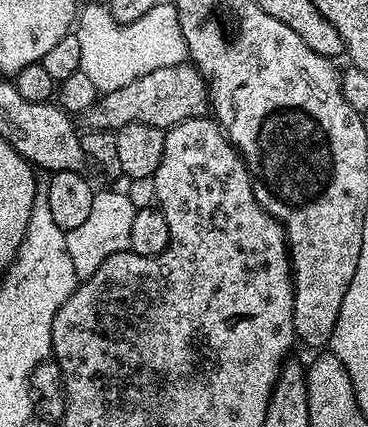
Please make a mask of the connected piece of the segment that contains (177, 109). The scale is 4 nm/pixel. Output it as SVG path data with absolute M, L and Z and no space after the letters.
M182 62L169 68L157 68L155 72L149 72L143 76L137 76L135 80L129 80L125 88L117 88L108 94L99 94L95 103L81 116L82 125L88 130L120 130L125 124L153 124L170 128L181 124L190 118L198 118L206 115L209 110L209 87L203 75L199 73L194 64Z

